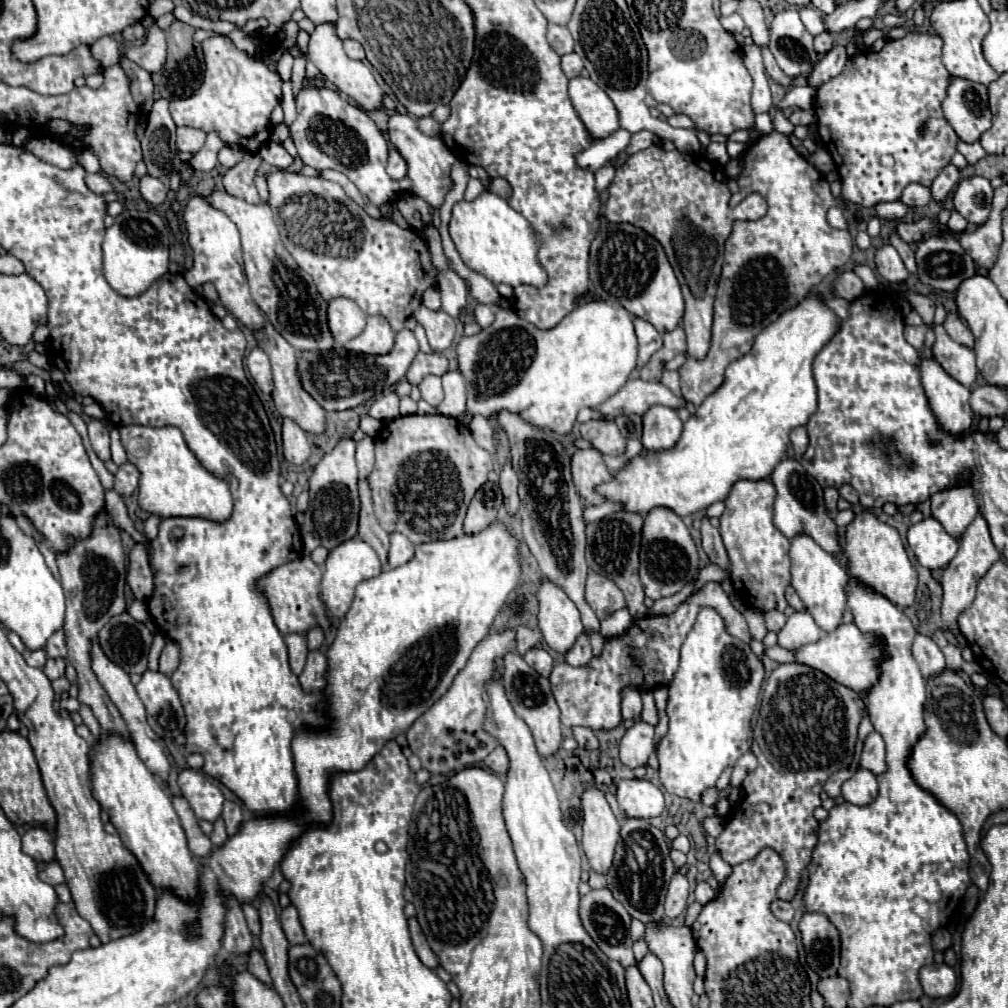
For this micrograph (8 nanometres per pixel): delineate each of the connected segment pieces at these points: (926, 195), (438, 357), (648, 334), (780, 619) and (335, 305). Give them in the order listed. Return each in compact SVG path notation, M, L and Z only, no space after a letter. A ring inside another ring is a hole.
M910 183L904 189L900 201L906 203L908 207L924 207L930 201L930 189L926 185L922 185L922 183Z
M418 353L412 361L406 379L418 385L426 375L444 375L448 371L448 359L442 353Z
M634 317L634 333L638 337L638 367L642 367L662 347L662 335L654 329L654 325L638 317Z
M772 609L772 611L764 613L764 623L766 623L768 631L780 631L784 627L784 623L786 623L786 615L776 611L776 609Z
M338 297L328 303L328 325L336 343L344 345L362 333L366 327L366 317L354 301Z

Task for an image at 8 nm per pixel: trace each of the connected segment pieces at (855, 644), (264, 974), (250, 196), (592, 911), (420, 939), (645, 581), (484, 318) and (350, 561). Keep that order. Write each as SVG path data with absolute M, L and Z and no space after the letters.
M850 623L850 625L840 625L832 633L826 633L818 643L796 649L796 659L798 663L810 665L826 673L834 681L860 693L860 691L870 691L876 685L880 677L880 663L884 659L884 647L872 633L862 633L854 623Z
M250 951L250 961L248 961L248 971L254 975L254 977L258 977L262 983L266 983L268 987L272 987L272 979L270 979L270 975L268 975L268 967L266 967L266 961L264 961L264 957L262 957L262 953L260 951Z
M246 153L238 165L234 165L232 169L226 171L224 189L230 195L240 197L248 203L260 203L260 195L254 187L254 175L256 175L256 169L260 167L260 163L262 163L262 159L258 153Z
M598 889L590 891L584 897L580 897L580 919L588 935L596 941L596 945L614 961L618 961L622 967L636 965L634 953L632 953L632 939L630 939L630 921L632 917L626 913L624 905L614 899L610 889Z
M410 917L408 923L410 923L410 937L412 937L412 943L414 943L414 949L416 949L418 957L420 957L420 961L422 961L426 967L430 967L430 969L438 967L438 959L436 959L436 955L432 953L432 949L430 949L430 945L428 945L428 941L426 941L426 937L424 937L418 921L416 921L416 917Z
M666 507L646 513L640 547L640 579L644 593L654 601L674 595L684 587L684 583L692 581L694 575L698 575L698 549L682 517Z
M478 303L478 305L474 307L474 321L476 321L480 327L488 327L488 325L494 321L494 307Z
M358 537L338 545L336 549L332 549L328 559L326 559L326 571L324 571L324 577L322 577L322 601L326 603L326 609L328 609L330 617L342 619L350 609L356 585L364 579L376 577L380 571L382 571L382 565L380 565L380 559L378 559L376 551Z

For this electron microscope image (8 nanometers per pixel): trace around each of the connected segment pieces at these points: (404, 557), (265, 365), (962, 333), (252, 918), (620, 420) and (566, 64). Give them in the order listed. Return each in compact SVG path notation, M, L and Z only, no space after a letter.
M392 533L390 535L390 553L388 553L388 565L400 567L406 561L410 561L414 557L414 545L408 537L404 537L402 533Z
M256 347L252 349L252 353L248 355L248 371L254 377L256 385L264 391L264 393L272 393L274 383L272 383L272 369L270 369L270 361L268 355Z
M948 313L946 315L946 321L942 323L946 333L956 341L956 343L962 343L966 347L974 347L974 337L968 329L968 325L964 323L964 319L958 315L958 313Z
M244 905L244 915L246 915L246 921L248 921L248 929L254 935L260 935L260 917L258 917L258 911L252 905Z
M620 415L614 421L616 421L616 425L618 425L618 429L622 431L624 437L628 437L628 439L634 439L634 437L640 439L642 437L642 419L640 419L640 415Z
M570 53L570 55L562 57L562 69L564 69L566 77L572 79L572 77L580 75L580 71L584 69L584 65L582 65L582 59L576 53Z

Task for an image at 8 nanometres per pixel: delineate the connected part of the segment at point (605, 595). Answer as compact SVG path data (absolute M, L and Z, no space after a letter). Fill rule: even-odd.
M588 575L586 579L586 603L592 607L598 619L604 619L612 615L618 609L626 607L624 593L614 585L614 581L602 577L602 575Z

